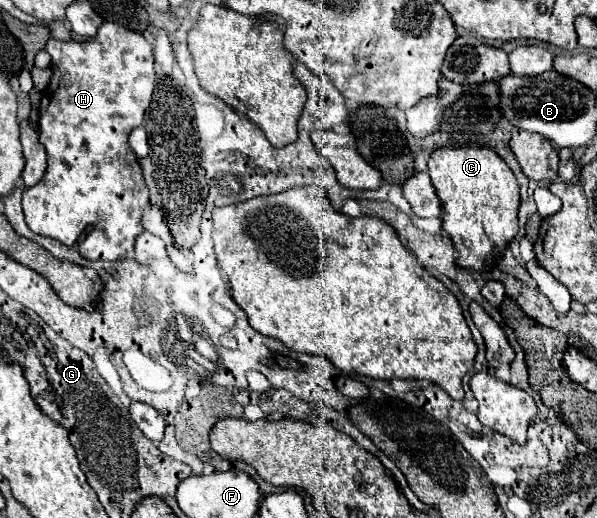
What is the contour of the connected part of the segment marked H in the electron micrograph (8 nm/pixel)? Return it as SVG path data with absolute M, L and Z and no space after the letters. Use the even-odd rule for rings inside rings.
M104 22L98 30L98 36L88 42L62 42L50 38L45 50L51 56L53 73L40 100L40 142L46 150L48 166L42 180L36 186L26 188L22 196L22 208L28 228L66 246L76 246L78 236L86 226L92 224L92 236L78 244L80 256L88 260L124 260L133 254L133 250L134 260L138 260L140 264L150 264L152 260L164 258L164 242L158 236L144 232L140 224L144 210L150 206L150 198L142 178L142 168L128 146L128 136L136 126L142 124L154 92L156 72L152 44L142 36L142 32L128 30L116 22Z

